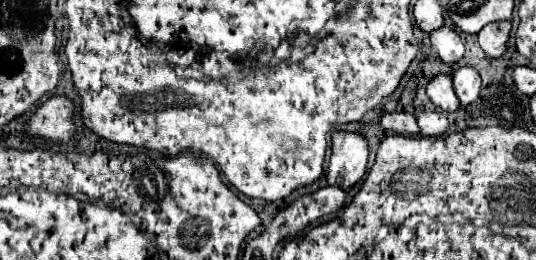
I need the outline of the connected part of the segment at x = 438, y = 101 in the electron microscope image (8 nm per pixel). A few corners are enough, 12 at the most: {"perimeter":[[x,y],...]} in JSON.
{"perimeter":[[450,74],[430,80],[428,98],[444,112],[460,106]]}

